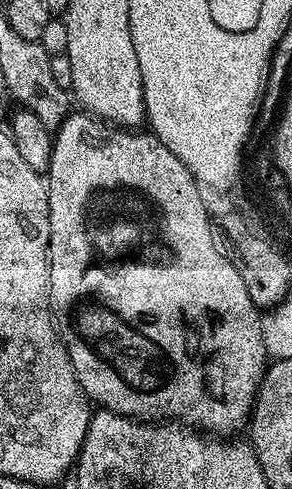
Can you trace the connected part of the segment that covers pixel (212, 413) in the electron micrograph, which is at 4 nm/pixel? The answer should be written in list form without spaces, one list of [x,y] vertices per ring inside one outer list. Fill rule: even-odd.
[[[71,113],[66,116],[66,120],[60,124],[53,132],[52,138],[52,157],[50,158],[50,169],[48,172],[48,217],[50,218],[50,244],[46,250],[46,257],[50,261],[50,314],[54,320],[54,328],[58,330],[58,338],[66,347],[68,357],[72,361],[72,369],[76,373],[76,377],[82,386],[82,392],[86,394],[91,404],[97,405],[99,408],[113,411],[116,415],[128,415],[131,417],[153,417],[158,421],[181,421],[185,426],[201,429],[206,433],[217,433],[219,436],[226,437],[231,433],[238,431],[247,426],[248,420],[254,409],[254,396],[258,393],[258,386],[262,384],[262,374],[268,366],[268,356],[266,354],[266,346],[262,340],[262,320],[260,318],[260,308],[252,301],[252,297],[248,297],[248,289],[244,285],[240,273],[235,269],[233,262],[224,254],[223,248],[214,244],[214,235],[216,239],[216,231],[212,226],[212,215],[206,212],[206,203],[202,200],[203,192],[200,190],[199,184],[196,182],[194,174],[184,165],[184,161],[180,161],[180,157],[176,157],[176,153],[172,153],[172,149],[168,149],[168,145],[164,145],[149,130],[146,129],[127,129],[124,127],[115,127],[113,123],[107,123],[105,119],[99,119],[96,115],[89,113]]]

